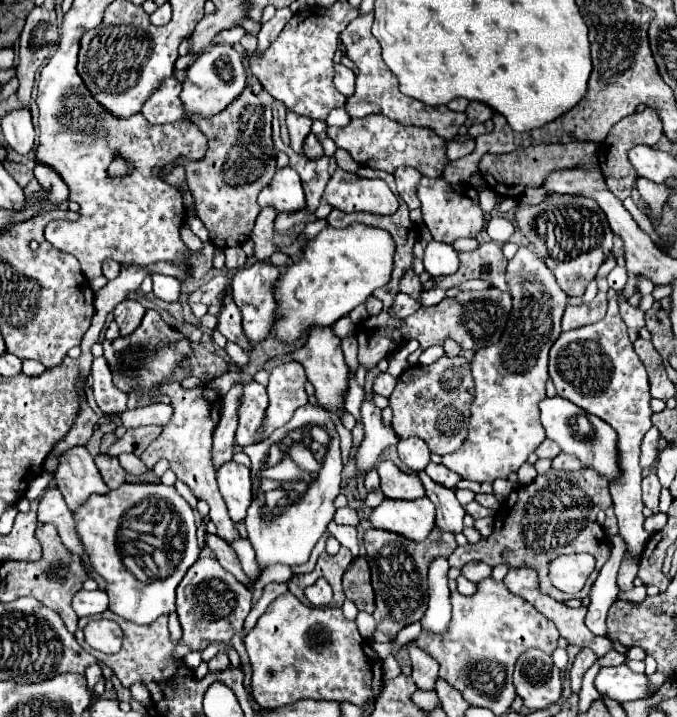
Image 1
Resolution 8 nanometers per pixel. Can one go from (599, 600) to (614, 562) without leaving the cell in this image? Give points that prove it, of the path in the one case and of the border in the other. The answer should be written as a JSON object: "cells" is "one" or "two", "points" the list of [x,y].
{"cells":"one","points":[[603,581]]}

